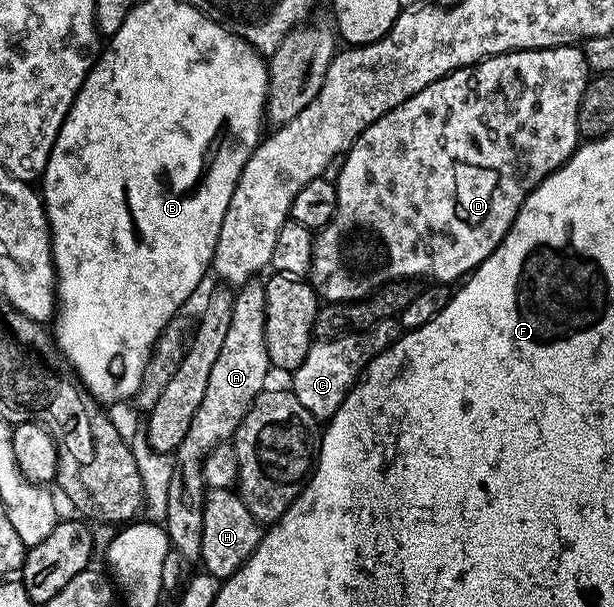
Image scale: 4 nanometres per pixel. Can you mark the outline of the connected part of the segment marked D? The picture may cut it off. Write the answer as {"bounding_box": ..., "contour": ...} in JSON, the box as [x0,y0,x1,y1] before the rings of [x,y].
{"bounding_box":[310,44,590,303],"contour":[[[573,44],[573,45],[570,45],[570,46],[555,46],[555,47],[554,47],[554,48],[546,48],[546,49],[545,49],[545,50],[512,50],[512,51],[511,51],[511,52],[509,52],[509,54],[495,54],[495,56],[494,56],[494,57],[493,57],[493,58],[486,58],[486,59],[484,59],[484,61],[482,61],[482,62],[477,62],[477,63],[476,63],[476,65],[474,65],[474,66],[470,66],[470,67],[467,67],[467,68],[465,68],[465,69],[463,69],[463,70],[456,70],[456,71],[455,71],[455,72],[454,72],[454,73],[452,73],[452,74],[448,74],[448,75],[447,75],[447,76],[446,76],[446,77],[445,77],[445,78],[439,78],[439,79],[438,79],[438,80],[434,80],[434,84],[430,84],[430,85],[429,85],[429,86],[427,86],[427,87],[426,87],[426,88],[422,88],[422,92],[418,92],[418,93],[417,93],[417,94],[415,94],[415,95],[414,95],[414,96],[410,96],[410,97],[409,97],[409,98],[407,98],[407,99],[406,99],[406,101],[404,101],[404,102],[403,102],[403,104],[402,104],[402,105],[400,105],[400,106],[399,106],[399,107],[398,107],[398,108],[394,108],[394,109],[393,109],[393,110],[391,110],[391,111],[390,111],[390,112],[386,112],[386,113],[385,113],[385,114],[383,114],[383,115],[382,115],[382,117],[381,117],[381,118],[379,118],[379,120],[378,120],[378,121],[376,121],[376,122],[375,122],[375,123],[374,123],[374,124],[370,124],[370,125],[369,125],[369,126],[368,126],[368,127],[366,127],[366,129],[364,129],[364,130],[363,130],[363,132],[361,132],[361,134],[360,134],[360,135],[359,135],[359,136],[358,136],[358,140],[357,140],[357,141],[356,141],[356,143],[355,143],[355,144],[354,144],[354,145],[353,145],[353,146],[351,146],[351,147],[350,147],[350,149],[348,149],[348,153],[347,153],[347,154],[345,154],[345,155],[343,155],[343,158],[342,158],[342,161],[341,161],[341,162],[340,162],[340,163],[339,163],[339,166],[340,166],[340,165],[341,165],[341,166],[340,166],[340,171],[338,171],[338,172],[337,172],[337,174],[334,174],[334,181],[335,181],[335,184],[336,184],[336,207],[335,207],[335,208],[334,208],[334,216],[333,216],[333,217],[332,217],[332,218],[331,218],[331,220],[329,220],[329,222],[328,222],[328,223],[327,223],[327,224],[326,224],[326,225],[325,225],[325,226],[324,226],[324,227],[323,227],[323,228],[321,228],[321,229],[320,229],[320,231],[319,231],[319,232],[318,232],[318,233],[317,233],[317,234],[316,234],[316,235],[315,235],[315,238],[314,238],[314,241],[313,241],[313,244],[312,244],[312,268],[311,268],[311,271],[310,271],[310,281],[311,281],[311,283],[312,283],[312,289],[313,289],[313,290],[315,290],[315,291],[316,291],[316,293],[317,293],[317,295],[319,295],[319,297],[320,297],[320,298],[321,298],[321,299],[323,299],[323,301],[324,301],[324,302],[325,302],[325,303],[329,303],[329,302],[356,302],[356,301],[357,301],[357,300],[358,300],[358,299],[359,299],[359,298],[367,298],[367,297],[368,297],[368,295],[369,295],[369,294],[371,294],[371,293],[372,293],[372,291],[374,291],[374,290],[379,290],[379,289],[380,289],[380,287],[382,287],[382,286],[385,286],[385,285],[386,285],[386,284],[387,284],[387,282],[394,282],[394,281],[397,281],[397,280],[421,280],[421,279],[420,279],[420,278],[428,278],[428,279],[424,279],[424,280],[431,280],[431,281],[432,281],[432,282],[433,282],[433,283],[436,283],[436,284],[452,284],[452,281],[454,281],[454,280],[455,280],[455,278],[460,278],[460,277],[461,277],[461,278],[460,278],[460,279],[463,279],[463,278],[464,278],[464,277],[465,277],[465,276],[468,276],[468,275],[471,275],[471,273],[472,273],[472,271],[473,271],[473,270],[475,270],[475,269],[476,269],[476,267],[477,267],[477,266],[481,266],[481,264],[482,264],[482,263],[483,263],[483,262],[484,262],[484,261],[486,261],[486,259],[487,259],[487,258],[489,258],[489,256],[491,256],[491,255],[492,255],[492,253],[494,253],[494,252],[495,252],[495,250],[496,250],[496,249],[497,249],[497,248],[498,248],[498,244],[499,244],[499,243],[500,243],[500,242],[501,242],[501,240],[502,240],[502,239],[504,239],[504,238],[505,238],[505,237],[506,237],[506,236],[507,236],[507,235],[508,235],[508,230],[509,230],[509,228],[511,228],[511,227],[512,227],[512,221],[513,221],[513,220],[515,220],[515,219],[516,219],[516,217],[517,217],[517,216],[518,216],[518,212],[519,212],[519,211],[520,211],[520,209],[521,209],[521,208],[522,208],[522,204],[523,204],[523,203],[524,203],[524,201],[526,201],[526,200],[527,200],[527,198],[528,198],[528,196],[529,196],[529,194],[531,194],[531,193],[532,193],[532,189],[533,189],[533,188],[535,188],[535,187],[536,187],[536,186],[537,186],[537,185],[538,185],[538,183],[539,183],[539,182],[541,182],[541,181],[542,181],[542,180],[546,180],[546,179],[547,179],[547,178],[549,178],[549,176],[550,176],[550,175],[551,175],[551,174],[553,174],[553,172],[554,172],[554,171],[555,171],[555,170],[557,170],[557,169],[558,169],[558,167],[559,167],[559,166],[563,166],[563,165],[564,165],[564,163],[565,163],[565,162],[567,162],[567,161],[568,161],[568,159],[569,159],[569,158],[571,158],[571,157],[572,157],[572,155],[573,155],[573,154],[575,154],[575,153],[576,153],[576,151],[577,151],[577,149],[578,149],[578,141],[577,141],[577,142],[576,142],[576,138],[577,138],[577,139],[579,139],[579,138],[580,138],[580,137],[581,137],[581,133],[580,133],[580,129],[579,129],[579,128],[578,128],[578,104],[579,104],[579,103],[580,103],[580,101],[581,101],[581,100],[582,100],[582,92],[583,92],[583,91],[584,91],[584,90],[585,90],[585,89],[586,89],[586,88],[587,88],[587,86],[588,86],[588,84],[589,84],[589,81],[590,81],[590,71],[589,71],[589,69],[588,69],[588,65],[587,65],[587,64],[586,64],[586,60],[585,60],[585,59],[584,59],[584,52],[583,52],[583,49],[581,49],[581,47],[580,47],[580,46],[579,46],[579,45],[576,45],[576,44]]]}

